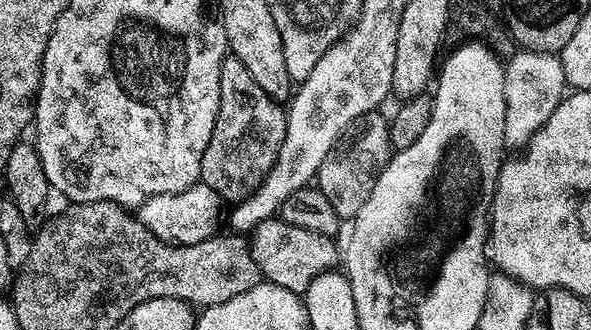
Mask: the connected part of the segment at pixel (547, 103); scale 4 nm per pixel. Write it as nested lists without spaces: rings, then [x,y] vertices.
[[[517,50],[505,65],[505,142],[517,150],[528,145],[529,139],[545,127],[567,95],[567,85],[560,55],[552,52]]]

